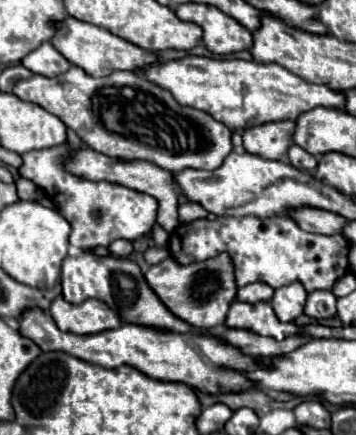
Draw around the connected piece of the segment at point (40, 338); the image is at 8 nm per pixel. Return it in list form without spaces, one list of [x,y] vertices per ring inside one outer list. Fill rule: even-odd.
[[[31,309],[31,311],[25,311],[23,317],[21,317],[21,335],[29,337],[31,341],[35,341],[43,351],[63,351],[63,353],[69,353],[77,359],[83,359],[87,363],[95,363],[95,365],[101,365],[101,367],[107,367],[107,369],[115,369],[115,367],[121,367],[121,365],[131,365],[135,369],[139,369],[141,373],[153,377],[153,379],[159,379],[159,381],[181,381],[181,383],[187,383],[191,387],[199,387],[201,391],[205,393],[221,393],[221,391],[241,391],[241,389],[249,389],[251,387],[251,381],[247,381],[245,377],[241,377],[237,371],[243,371],[243,369],[255,369],[255,359],[249,357],[249,355],[243,355],[239,349],[219,341],[219,339],[213,339],[213,337],[205,337],[205,335],[195,335],[195,333],[171,333],[171,331],[157,331],[157,329],[151,329],[151,327],[141,327],[141,325],[121,325],[117,329],[111,329],[111,331],[101,331],[101,333],[95,333],[95,335],[75,335],[75,333],[65,333],[61,331],[53,317],[41,309]],[[229,371],[235,373],[235,377],[229,377]]]

